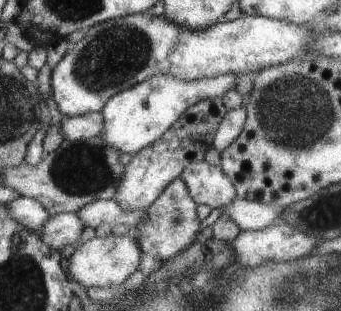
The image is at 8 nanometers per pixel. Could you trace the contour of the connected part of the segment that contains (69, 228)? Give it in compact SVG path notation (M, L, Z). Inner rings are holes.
M70 212L51 215L42 222L38 235L53 250L61 250L64 245L78 247L77 237L83 230L81 221Z

